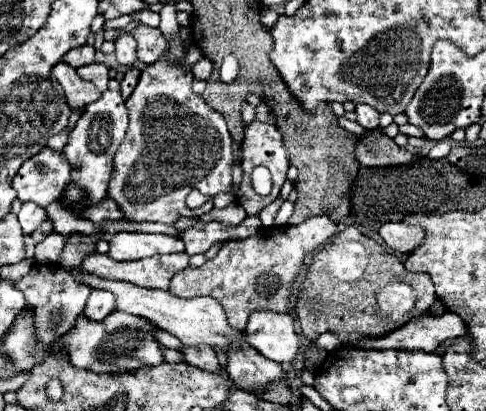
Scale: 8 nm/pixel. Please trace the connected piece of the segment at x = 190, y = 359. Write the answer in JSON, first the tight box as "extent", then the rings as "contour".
{"extent":[182,346,222,372],"contour":[[[184,346],[182,352],[184,352],[184,358],[190,366],[198,366],[206,372],[222,372],[222,366],[220,366],[214,350],[210,350],[208,346],[196,346],[196,348]]]}

